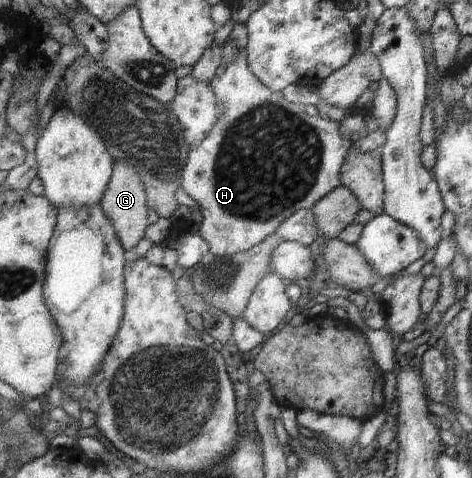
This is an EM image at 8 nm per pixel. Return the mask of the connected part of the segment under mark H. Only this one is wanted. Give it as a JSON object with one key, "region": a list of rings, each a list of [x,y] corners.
{"region":[[[235,23],[231,30],[229,37],[237,52],[232,56],[232,59],[226,65],[226,71],[218,78],[214,78],[210,83],[216,91],[216,96],[220,101],[220,117],[213,127],[212,133],[209,138],[206,138],[199,146],[191,147],[189,158],[182,174],[182,188],[191,198],[197,202],[197,206],[202,213],[202,221],[199,226],[199,233],[209,243],[210,252],[219,257],[229,256],[232,257],[240,252],[248,251],[254,246],[260,245],[266,238],[272,236],[280,229],[280,226],[299,209],[307,207],[313,208],[317,202],[325,198],[329,193],[332,193],[338,186],[342,185],[340,177],[341,169],[347,154],[352,149],[352,143],[349,139],[341,136],[341,122],[333,121],[317,114],[309,116],[305,112],[303,105],[297,103],[290,103],[283,93],[271,90],[257,78],[250,62],[248,61],[247,46],[249,44],[249,32],[246,23]]]}

